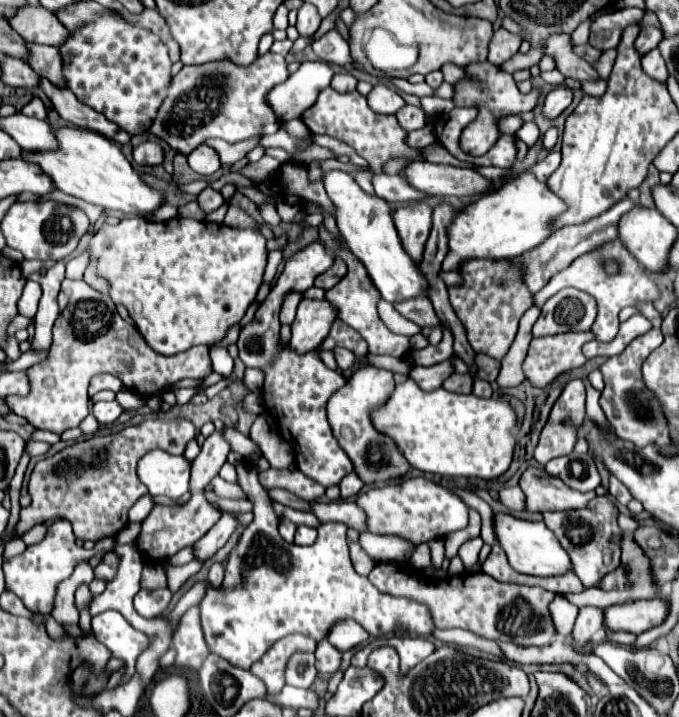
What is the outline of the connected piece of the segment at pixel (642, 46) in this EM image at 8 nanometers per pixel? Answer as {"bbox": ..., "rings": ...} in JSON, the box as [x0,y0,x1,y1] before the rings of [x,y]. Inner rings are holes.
{"bbox":[635,26,663,56],"rings":[[[643,26],[641,34],[639,34],[637,40],[635,40],[637,54],[639,54],[639,56],[645,56],[649,50],[657,48],[657,44],[659,44],[661,38],[663,38],[663,34],[661,34],[659,28],[655,28],[655,26]]]}

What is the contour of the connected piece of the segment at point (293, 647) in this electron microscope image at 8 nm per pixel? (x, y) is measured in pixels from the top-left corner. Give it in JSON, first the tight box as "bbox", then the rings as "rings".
{"bbox":[251,634,315,692],"rings":[[[301,634],[287,636],[275,642],[271,650],[251,666],[253,674],[265,682],[267,692],[281,692],[281,688],[285,686],[285,668],[289,656],[293,656],[295,652],[315,652],[315,640]]]}

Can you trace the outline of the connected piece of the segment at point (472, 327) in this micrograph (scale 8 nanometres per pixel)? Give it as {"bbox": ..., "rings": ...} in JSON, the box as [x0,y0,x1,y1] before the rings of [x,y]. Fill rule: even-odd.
{"bbox":[449,260,533,360],"rings":[[[469,260],[461,266],[463,286],[449,288],[451,306],[465,326],[467,340],[475,352],[501,360],[517,334],[519,318],[533,306],[533,294],[523,286],[521,272],[503,260]]]}

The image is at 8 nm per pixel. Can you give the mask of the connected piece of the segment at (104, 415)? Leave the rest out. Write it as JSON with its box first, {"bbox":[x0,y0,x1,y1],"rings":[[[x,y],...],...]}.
{"bbox":[93,400,123,426],"rings":[[[113,400],[113,402],[95,402],[95,406],[93,406],[93,416],[103,426],[113,424],[121,416],[121,412],[123,412],[123,408],[117,404],[117,400]]]}

